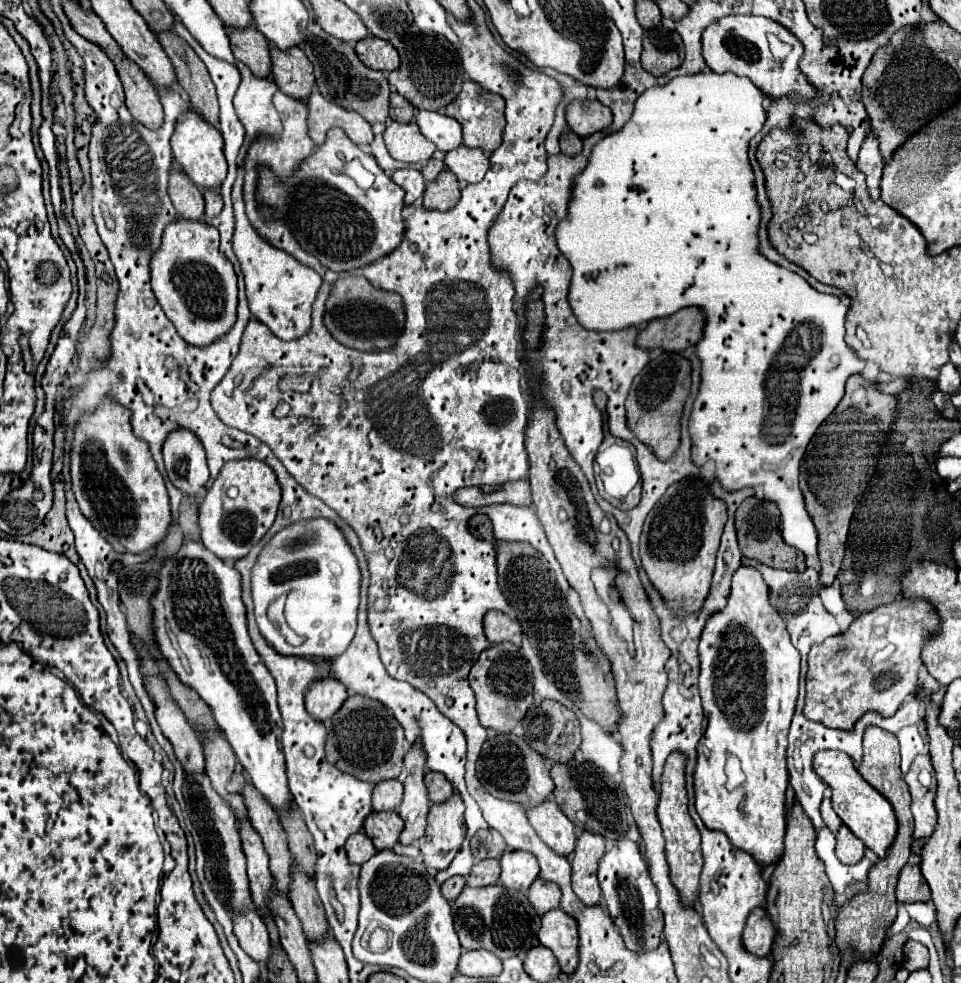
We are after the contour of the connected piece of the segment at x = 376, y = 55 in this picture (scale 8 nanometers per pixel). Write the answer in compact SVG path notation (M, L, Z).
M365 37L355 45L357 57L363 65L377 71L393 71L399 69L399 55L389 41L379 37Z

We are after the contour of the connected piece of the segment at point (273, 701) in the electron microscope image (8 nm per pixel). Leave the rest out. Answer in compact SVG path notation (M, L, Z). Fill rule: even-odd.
M185 541L175 555L165 557L163 567L159 569L159 589L151 597L153 605L153 633L155 643L159 645L163 657L183 681L191 687L211 709L217 725L225 733L229 745L235 751L235 757L243 765L245 773L251 777L251 783L261 791L261 795L271 803L279 813L289 807L291 793L287 787L285 757L281 751L281 731L283 721L277 709L277 691L275 679L265 669L263 659L255 651L245 623L245 605L241 601L241 575L233 565L223 563L217 555L203 547L201 541Z

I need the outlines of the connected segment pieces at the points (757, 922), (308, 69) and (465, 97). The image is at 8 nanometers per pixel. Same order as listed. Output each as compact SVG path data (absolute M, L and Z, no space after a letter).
M755 907L749 913L747 925L743 929L743 937L741 937L743 947L757 957L769 957L773 939L775 939L775 927L771 919L767 917L765 909Z
M273 47L271 63L271 73L277 87L293 99L307 101L307 97L311 95L311 87L315 85L315 77L313 65L305 57L305 53L299 47L287 51Z
M465 81L459 97L455 97L455 101L451 101L451 105L447 105L447 115L457 119L463 125L463 141L467 147L479 147L485 153L491 153L497 149L497 145L501 143L501 137L503 137L503 129L505 129L503 109L505 109L503 97L485 91L481 85L473 83L473 81Z

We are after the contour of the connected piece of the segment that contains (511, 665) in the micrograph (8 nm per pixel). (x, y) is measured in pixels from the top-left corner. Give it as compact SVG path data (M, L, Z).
M501 643L485 649L471 667L469 685L477 697L477 717L485 729L497 733L511 733L533 705L533 675L525 655L511 643Z

